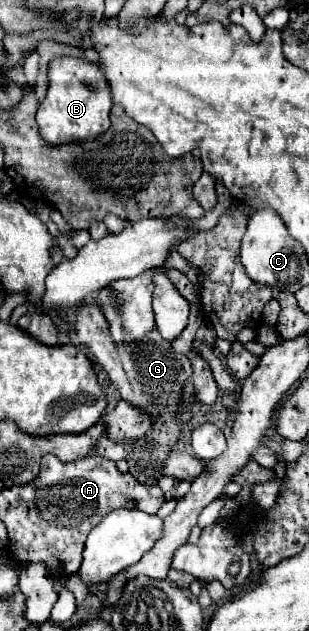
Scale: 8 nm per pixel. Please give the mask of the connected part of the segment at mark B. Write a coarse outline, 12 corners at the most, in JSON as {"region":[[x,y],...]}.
{"region":[[71,56],[47,66],[37,110],[49,144],[95,140],[111,126],[103,70]]}

